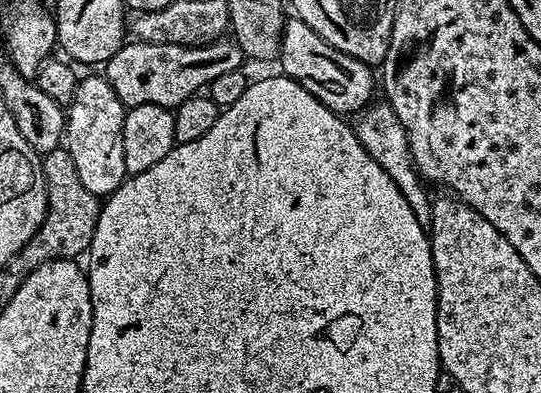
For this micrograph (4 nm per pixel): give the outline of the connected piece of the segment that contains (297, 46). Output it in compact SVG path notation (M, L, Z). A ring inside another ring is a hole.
M294 17L288 18L283 27L277 63L283 66L280 67L282 74L309 89L317 101L336 113L362 112L372 102L371 90L377 87L376 76L375 79L371 76L372 68L368 64L349 57L349 53L341 53L341 49L333 49L333 45L317 37L317 33L313 33L305 21Z

